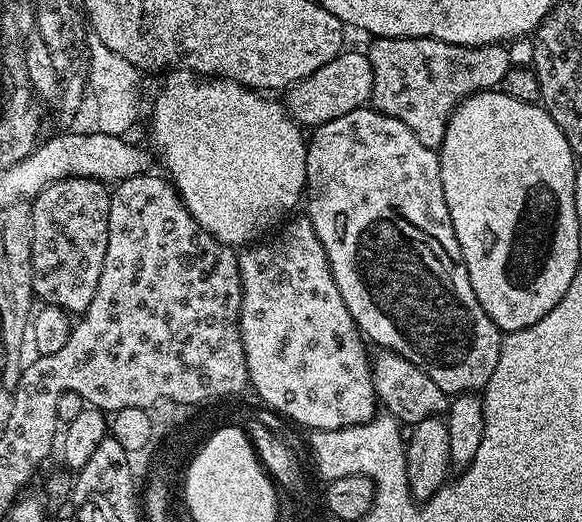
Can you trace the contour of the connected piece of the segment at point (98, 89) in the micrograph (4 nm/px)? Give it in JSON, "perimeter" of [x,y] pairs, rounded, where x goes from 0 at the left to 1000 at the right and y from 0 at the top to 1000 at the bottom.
{"perimeter":[[[149,57],[144,82],[151,98],[148,115],[148,159],[153,176],[162,182],[165,197],[167,249],[198,262],[218,261],[229,243],[241,205],[241,146],[239,130],[211,113],[201,100],[191,98],[168,63]]]}

